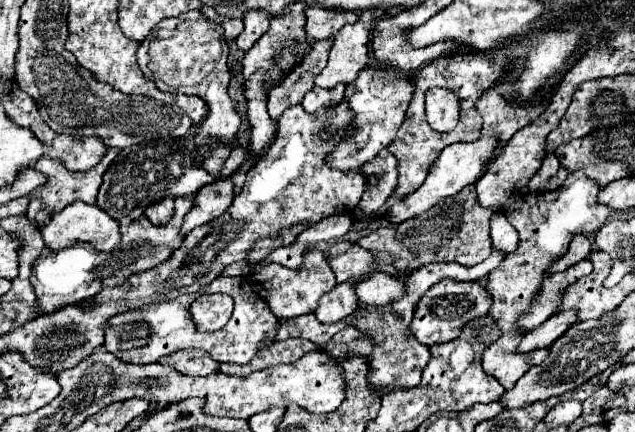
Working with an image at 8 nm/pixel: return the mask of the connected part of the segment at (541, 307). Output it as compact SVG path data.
M584 259L580 263L576 263L576 267L570 267L568 271L564 273L554 273L550 275L546 281L544 281L544 287L542 291L536 295L536 301L532 303L530 307L530 313L524 313L518 323L524 331L532 331L536 327L540 327L546 319L550 319L560 303L562 303L562 295L564 291L574 283L578 281L580 277L584 275L590 275L592 273L592 261L590 259Z

